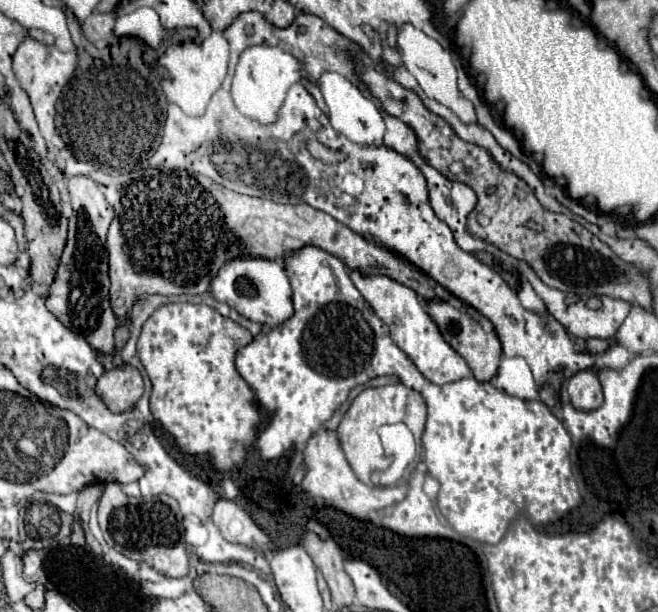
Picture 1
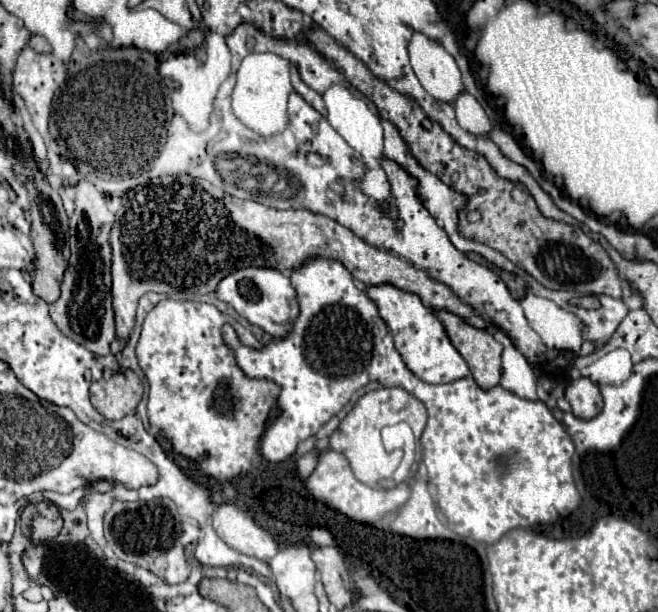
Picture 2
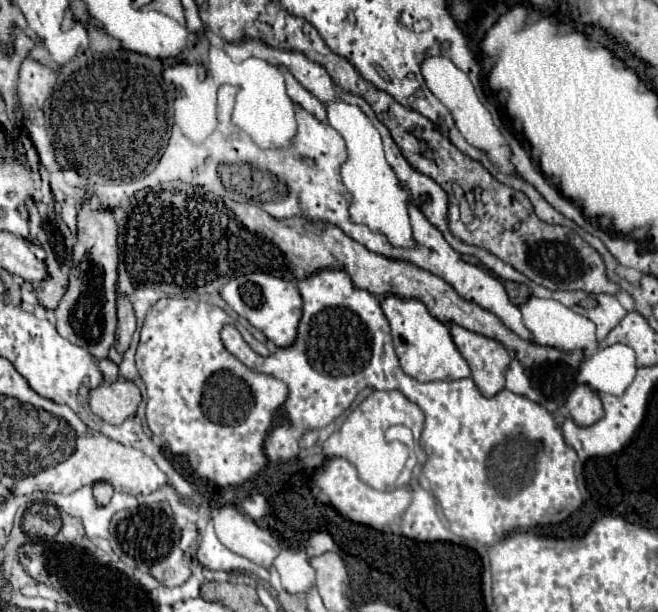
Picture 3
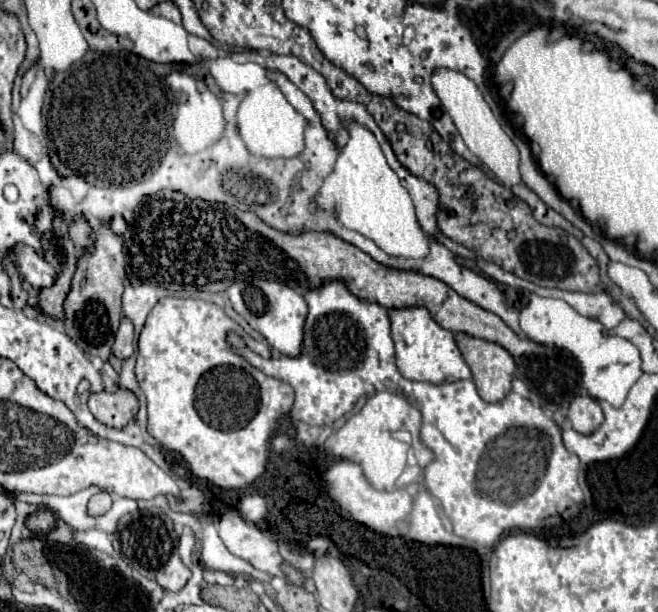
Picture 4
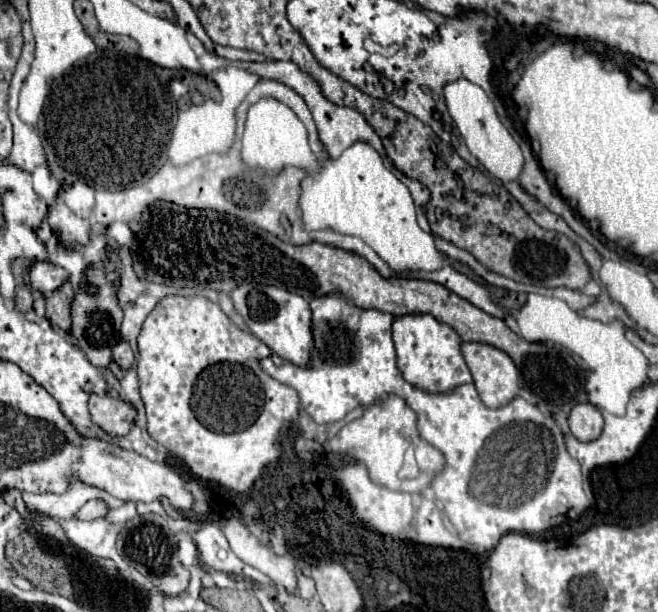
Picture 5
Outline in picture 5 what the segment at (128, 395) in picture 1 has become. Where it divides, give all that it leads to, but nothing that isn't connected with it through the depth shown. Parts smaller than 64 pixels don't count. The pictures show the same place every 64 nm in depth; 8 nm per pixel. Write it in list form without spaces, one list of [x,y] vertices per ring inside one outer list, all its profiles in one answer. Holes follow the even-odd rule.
[[[92,394],[88,402],[90,414],[94,424],[104,428],[108,434],[128,434],[130,426],[134,424],[136,418],[136,408],[122,400],[122,398],[112,398],[108,394]]]

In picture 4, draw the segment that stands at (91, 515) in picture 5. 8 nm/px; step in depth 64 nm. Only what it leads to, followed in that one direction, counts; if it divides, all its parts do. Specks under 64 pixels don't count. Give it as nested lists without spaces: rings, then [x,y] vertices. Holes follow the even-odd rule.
[[[100,490],[98,494],[94,494],[88,502],[88,512],[90,514],[104,514],[108,508],[112,506],[112,496],[106,490]]]

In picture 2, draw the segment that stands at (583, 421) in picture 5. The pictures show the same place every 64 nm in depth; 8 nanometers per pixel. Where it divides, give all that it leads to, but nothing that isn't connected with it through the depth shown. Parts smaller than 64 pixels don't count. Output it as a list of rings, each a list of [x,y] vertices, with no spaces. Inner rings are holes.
[[[588,378],[572,380],[566,388],[566,400],[572,406],[572,412],[580,418],[592,418],[602,410],[602,394],[598,384],[592,384]]]

